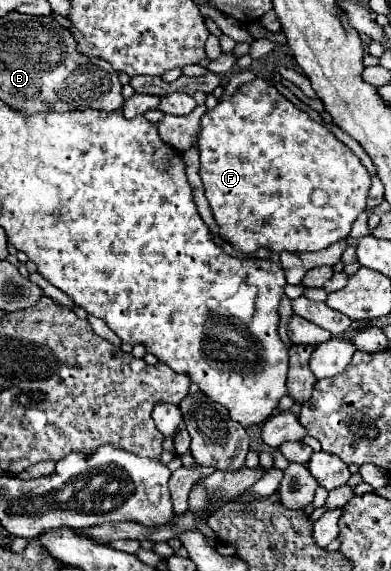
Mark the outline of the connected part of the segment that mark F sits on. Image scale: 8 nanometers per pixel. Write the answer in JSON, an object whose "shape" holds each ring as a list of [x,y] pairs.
{"shape":[[[255,79],[253,83],[243,85],[233,97],[219,101],[211,111],[207,111],[201,119],[201,135],[197,139],[197,149],[201,153],[201,181],[205,185],[205,195],[207,201],[211,205],[213,217],[217,219],[219,227],[221,227],[221,235],[231,241],[239,251],[243,253],[253,253],[259,247],[267,247],[271,251],[321,251],[337,241],[341,241],[343,237],[349,235],[353,221],[357,219],[359,213],[365,211],[367,207],[367,195],[369,195],[369,187],[371,187],[371,177],[369,171],[365,169],[365,165],[361,163],[361,159],[343,143],[339,141],[329,129],[325,129],[321,123],[313,121],[305,111],[301,111],[297,105],[293,105],[287,97],[283,97],[275,85],[271,85],[265,79]]]}

